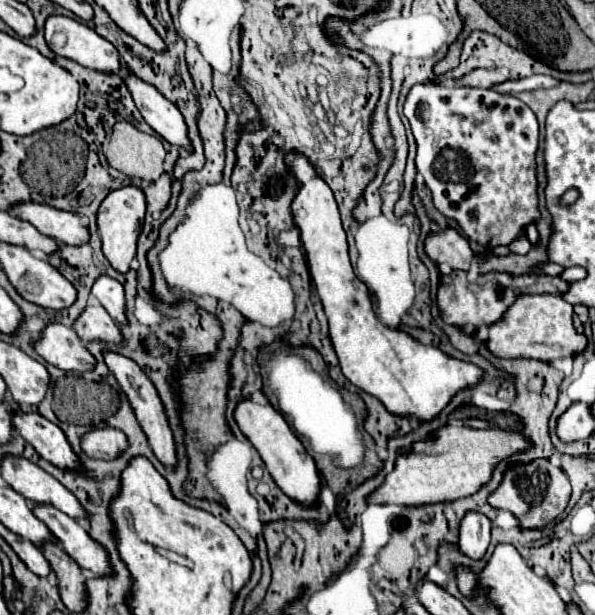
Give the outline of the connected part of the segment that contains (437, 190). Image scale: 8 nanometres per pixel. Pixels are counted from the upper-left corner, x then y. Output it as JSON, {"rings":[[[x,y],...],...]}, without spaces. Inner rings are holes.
{"rings":[[[417,83],[409,89],[403,103],[415,143],[417,173],[433,193],[435,207],[449,219],[457,221],[463,235],[485,249],[509,245],[519,231],[539,217],[537,213],[537,179],[535,151],[539,143],[539,125],[533,111],[513,95],[501,95],[479,87],[445,87],[437,83]]]}

